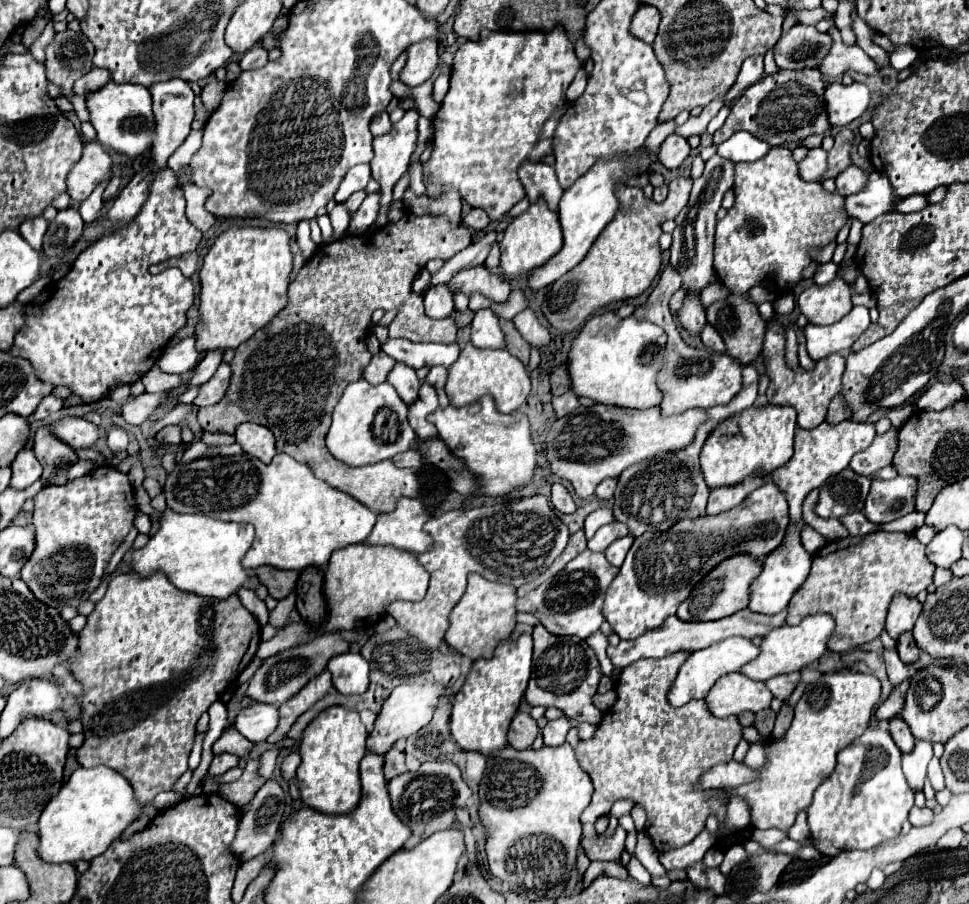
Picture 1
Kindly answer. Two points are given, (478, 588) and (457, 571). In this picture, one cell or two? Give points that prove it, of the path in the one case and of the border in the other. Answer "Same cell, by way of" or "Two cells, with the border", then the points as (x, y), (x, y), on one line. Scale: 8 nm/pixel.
Two cells, with the border (445, 642), (451, 612), (463, 597), (468, 586), (468, 577), (472, 573), (480, 574), (491, 582), (510, 584), (517, 589)

